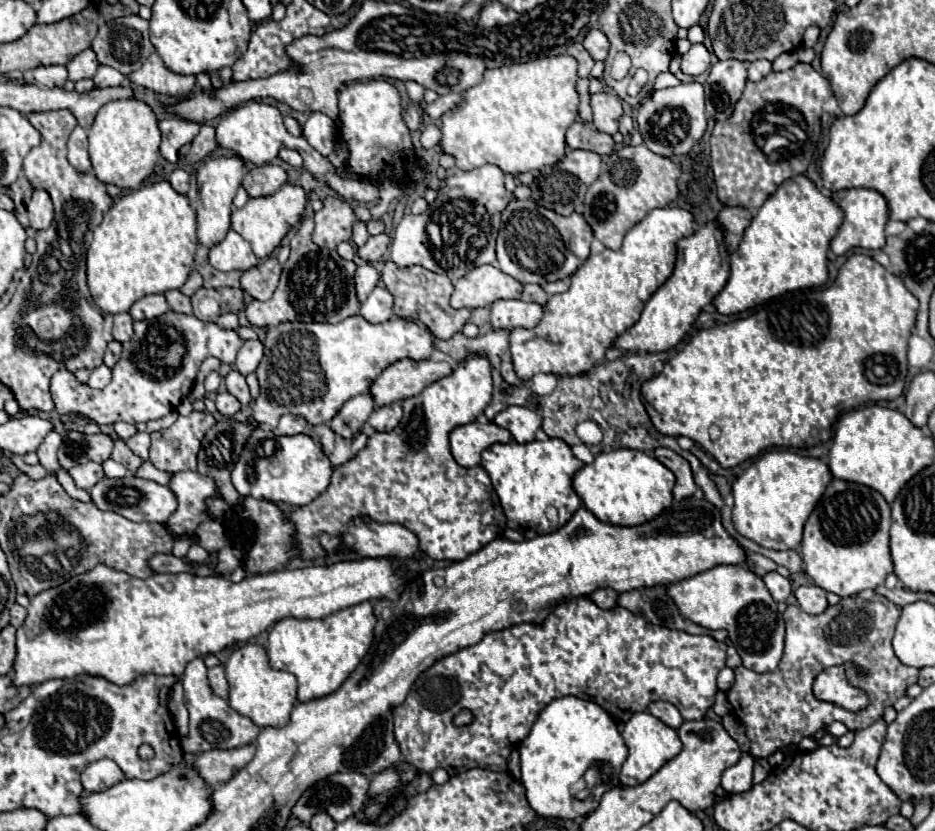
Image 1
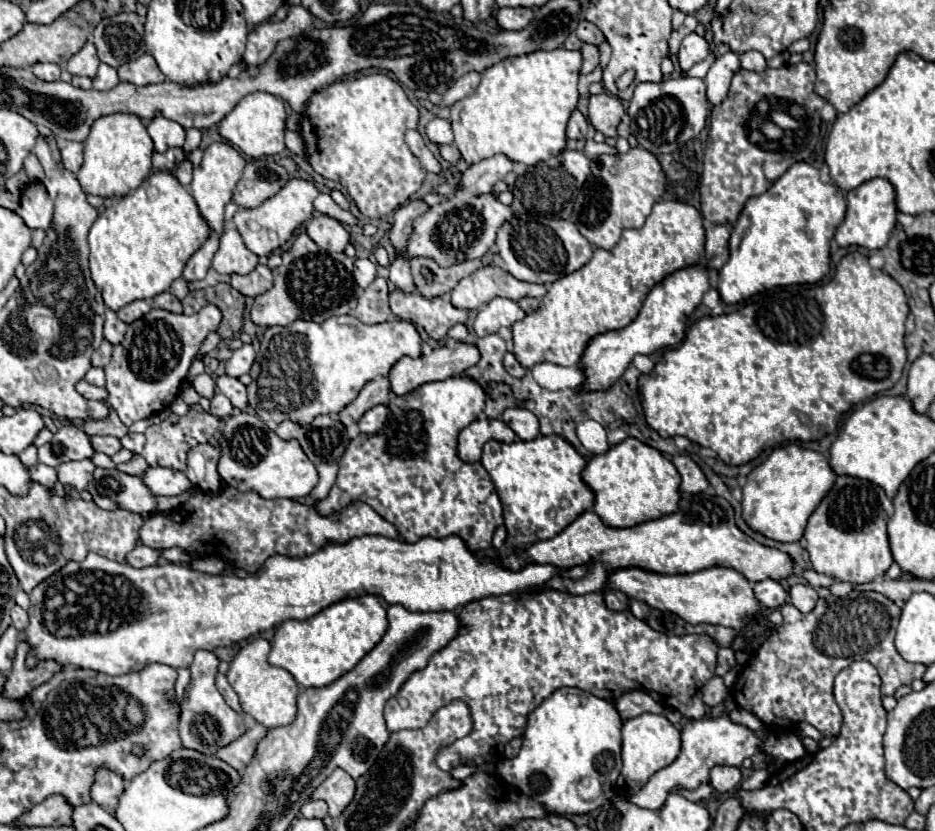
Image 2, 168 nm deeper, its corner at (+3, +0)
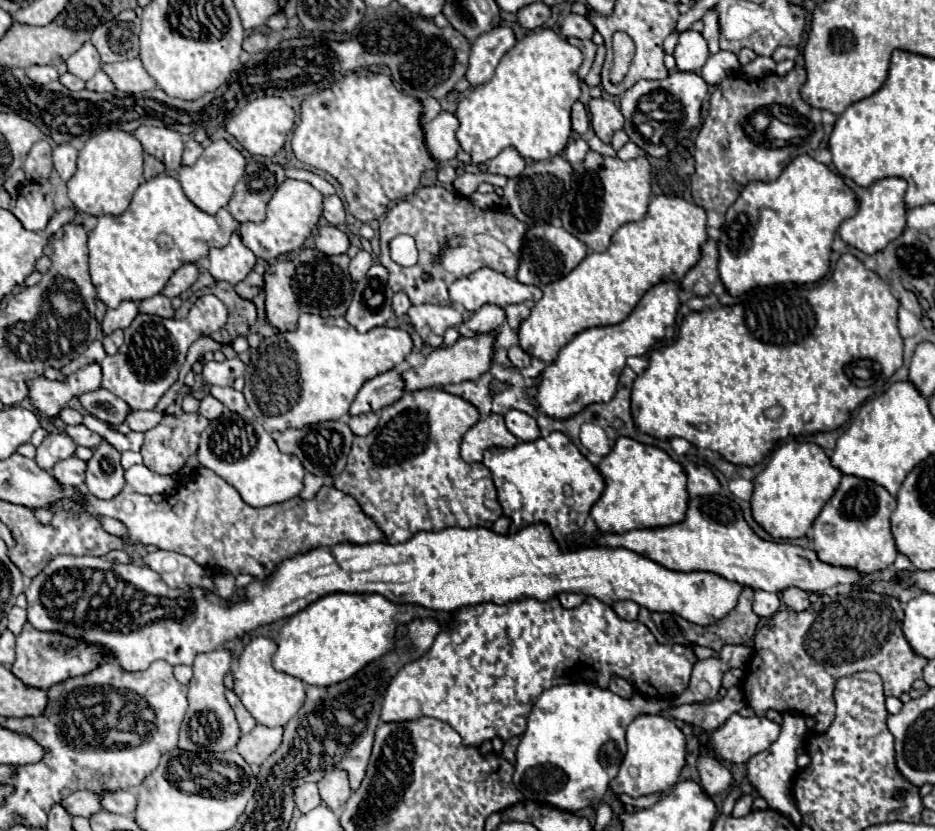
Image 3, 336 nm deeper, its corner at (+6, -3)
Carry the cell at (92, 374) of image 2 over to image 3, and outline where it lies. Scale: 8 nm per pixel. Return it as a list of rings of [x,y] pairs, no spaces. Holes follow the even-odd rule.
[[[90,363],[62,381],[50,381],[46,377],[38,377],[26,381],[26,387],[28,387],[28,399],[36,407],[40,417],[54,421],[58,413],[70,403],[70,399],[100,389],[100,381],[102,381],[100,365]]]

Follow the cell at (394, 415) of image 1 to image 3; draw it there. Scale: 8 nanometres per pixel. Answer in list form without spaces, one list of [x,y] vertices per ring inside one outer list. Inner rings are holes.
[[[378,413],[348,417],[348,427],[354,431],[354,435],[368,435],[376,425],[378,425]]]

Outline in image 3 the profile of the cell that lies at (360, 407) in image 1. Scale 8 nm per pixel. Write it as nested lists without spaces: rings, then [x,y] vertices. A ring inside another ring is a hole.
[[[390,369],[362,385],[350,407],[350,415],[360,415],[368,411],[378,413],[382,407],[396,403],[402,397],[402,393],[404,393],[404,379],[398,369]]]

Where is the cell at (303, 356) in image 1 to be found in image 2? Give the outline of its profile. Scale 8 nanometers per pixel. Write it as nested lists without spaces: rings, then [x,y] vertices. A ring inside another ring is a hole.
[[[331,316],[323,324],[295,320],[289,326],[271,326],[265,330],[261,338],[261,348],[257,352],[257,360],[251,368],[251,386],[249,392],[249,406],[257,412],[257,416],[267,424],[279,424],[285,418],[305,426],[311,424],[317,416],[337,416],[349,402],[353,402],[359,390],[377,376],[387,376],[391,366],[403,358],[411,356],[417,358],[421,354],[421,336],[417,334],[415,326],[405,320],[395,322],[381,322],[367,326],[359,322],[355,316]]]

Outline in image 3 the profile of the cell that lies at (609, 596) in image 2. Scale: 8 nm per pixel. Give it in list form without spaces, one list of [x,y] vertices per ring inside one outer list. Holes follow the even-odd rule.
[[[618,601],[618,603],[614,605],[614,611],[616,611],[622,619],[626,619],[626,621],[634,621],[634,619],[638,617],[640,607],[638,607],[634,601]]]

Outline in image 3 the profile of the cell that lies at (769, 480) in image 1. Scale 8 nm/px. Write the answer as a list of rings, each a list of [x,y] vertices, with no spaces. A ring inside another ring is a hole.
[[[788,441],[772,453],[766,469],[754,479],[752,515],[774,539],[804,537],[824,503],[836,491],[840,479],[842,471],[830,463],[820,445]]]

